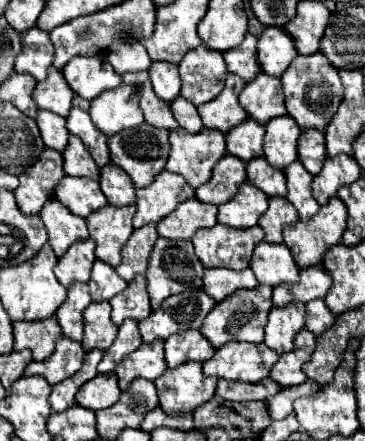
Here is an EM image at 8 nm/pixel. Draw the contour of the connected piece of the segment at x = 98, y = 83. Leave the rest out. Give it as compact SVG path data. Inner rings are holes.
M104 53L92 57L74 57L62 69L62 73L74 93L88 101L96 99L102 91L116 89L122 83L122 77L112 69Z

